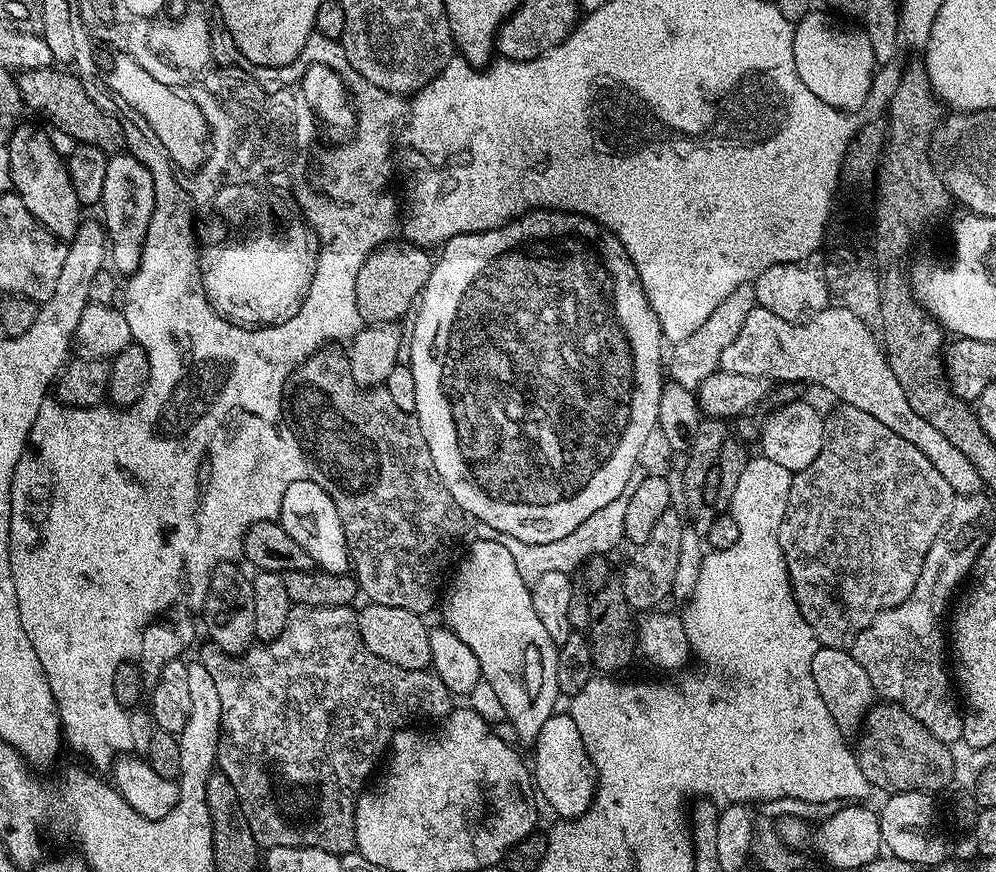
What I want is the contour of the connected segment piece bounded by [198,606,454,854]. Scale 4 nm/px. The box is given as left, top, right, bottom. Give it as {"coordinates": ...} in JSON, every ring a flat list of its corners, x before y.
{"coordinates":[[293,607,290,618,286,622,286,630,278,634,278,638,260,642,239,656,228,656,215,647,207,646,198,656,199,663,210,670,210,678,214,678,214,686,218,689,218,699,222,702,222,718,220,719,220,745,216,751,216,763,219,771,230,778,230,786,234,786,234,794,238,794,238,810,250,826,252,839,261,849,274,846,290,846,291,848,317,848,327,852,343,854,351,852,356,846,354,816,356,815,356,797,362,791,364,779,377,771,382,757,389,751,392,736,401,728,419,725,419,720,439,722,453,711,454,697,448,691,446,682,432,670,405,670,378,658,362,642,360,631,356,625,357,613,351,607,343,608,301,608]]}

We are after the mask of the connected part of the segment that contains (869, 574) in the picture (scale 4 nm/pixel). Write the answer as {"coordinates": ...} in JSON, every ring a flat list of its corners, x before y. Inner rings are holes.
{"coordinates":[[841,403,832,413,827,413,824,422,824,437,822,438,822,450,806,470,795,473,790,486,790,498,786,502,786,514,782,518,782,526,778,530,778,546,784,555,784,565,788,571,788,581,792,587,792,597,796,599,798,610,802,618,814,630,817,641,826,648,844,648,851,645,856,635,865,628,869,622,884,611,892,608,895,604,901,604,914,590,918,582,918,574,922,570,924,556,928,553,930,546,937,534,943,530,948,519,954,515,954,509,958,499,957,493,952,491,950,482,934,470,930,458,914,446,914,442,906,442,902,434,894,434,890,426,878,422,874,414,866,414,866,410,858,410,858,406,850,406]]}

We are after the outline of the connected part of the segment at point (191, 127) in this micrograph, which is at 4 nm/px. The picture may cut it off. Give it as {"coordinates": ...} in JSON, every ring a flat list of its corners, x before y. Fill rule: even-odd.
{"coordinates":[[231,40,224,50,210,52,204,66,174,66,175,92,195,107,196,120,180,124,180,151,174,155,179,192,154,194,155,199,157,196,160,199,154,202,154,214,150,218,150,230,140,265,136,272,127,277,128,292,132,296,140,296,140,308,146,315,172,316,172,340,168,336,152,336,146,340,148,361,155,367,144,387,142,398,137,404,125,408,74,408,52,398,45,399,38,410,38,418,34,418,34,426,28,435,28,447,14,470,10,486,8,549,22,630,26,630,26,638,30,638,30,646,34,646,34,654,38,654,38,662,42,662,42,670,50,682,67,747,69,744,94,767,105,770,111,769,117,758,133,751,129,709,123,708,118,698,114,698,114,670,118,670,120,664,139,657,145,630,157,618,172,610,167,608,185,604,188,608,199,609,208,593,212,571,219,564,239,561,244,555,244,535,250,526,276,520,282,510,282,494,286,494,293,482,305,479,304,449,298,446,296,433,292,431,289,421,280,417,288,377,309,356,316,355,327,345,324,343,335,334,339,324,345,338,351,338,360,331,362,321,356,305,358,270,362,270,362,262,366,262,371,252,389,243,395,237,392,235,398,232,398,200,388,193,388,179,394,176,394,129,401,119,401,101,370,82,364,84,363,102,358,101,340,75,339,67,326,60,316,64,307,63,304,71,300,72,301,76,284,83,255,77,249,63,242,68,243,57,236,43],[284,300,304,301,297,306,293,316,288,316]]}

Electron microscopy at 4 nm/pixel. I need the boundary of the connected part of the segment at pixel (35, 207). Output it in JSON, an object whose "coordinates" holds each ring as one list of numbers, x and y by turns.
{"coordinates":[[17,127,6,145,10,156,12,187,16,195,22,198,26,210,34,214,34,218,51,236,61,242,70,241,82,222,82,205,78,202,78,194,74,194,65,157,56,153,46,133,24,127]]}

